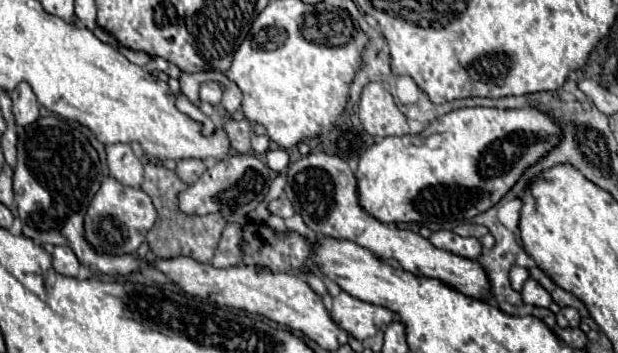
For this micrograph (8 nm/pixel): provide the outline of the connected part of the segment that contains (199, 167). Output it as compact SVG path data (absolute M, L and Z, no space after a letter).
M180 160L176 164L176 174L180 176L182 182L186 182L188 186L192 186L192 182L196 182L196 178L200 178L200 174L204 174L206 164L202 160Z

